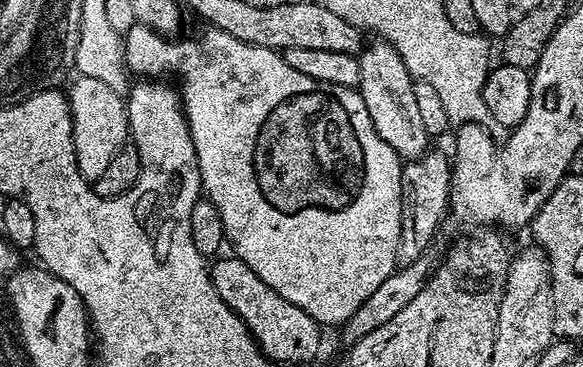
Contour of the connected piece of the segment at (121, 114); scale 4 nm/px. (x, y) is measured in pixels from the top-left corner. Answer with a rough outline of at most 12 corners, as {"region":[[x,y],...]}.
{"region":[[77,76],[68,98],[90,183],[129,140],[125,98]]}

